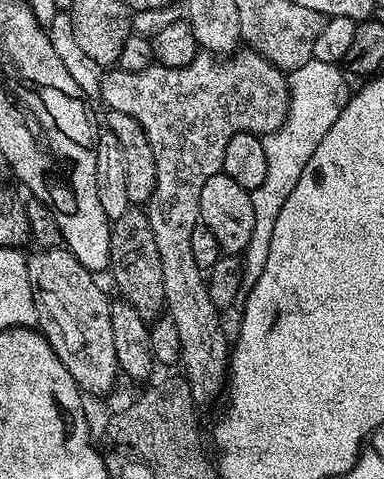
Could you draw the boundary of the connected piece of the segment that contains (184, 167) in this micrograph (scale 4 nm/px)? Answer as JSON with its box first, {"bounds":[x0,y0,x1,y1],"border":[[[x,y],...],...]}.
{"bounds":[100,47,290,407],"border":[[[249,47],[239,48],[226,56],[200,51],[192,63],[184,67],[164,67],[155,63],[144,71],[111,68],[101,74],[100,101],[106,104],[107,110],[115,109],[124,111],[124,115],[132,115],[132,119],[144,127],[144,135],[148,135],[148,143],[156,159],[156,183],[144,208],[152,223],[152,235],[156,235],[160,271],[164,271],[164,309],[172,323],[176,323],[176,332],[180,335],[181,372],[190,382],[195,402],[205,407],[209,401],[216,400],[218,396],[221,398],[227,388],[231,346],[228,337],[226,341],[222,334],[222,321],[218,318],[221,317],[220,311],[206,290],[204,271],[196,267],[196,259],[192,255],[192,227],[200,224],[200,187],[204,187],[212,175],[222,172],[224,147],[228,147],[228,139],[232,139],[232,135],[265,135],[276,131],[284,123],[290,106],[287,74]]]}

